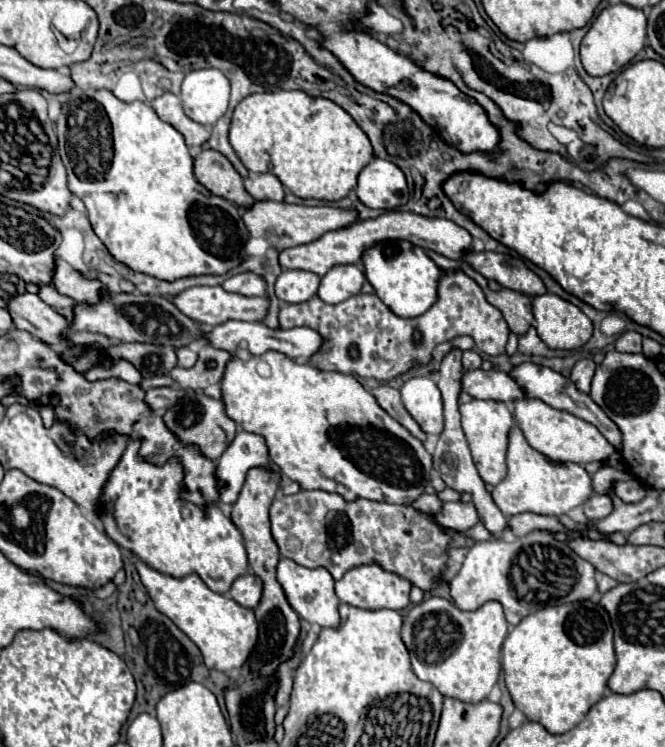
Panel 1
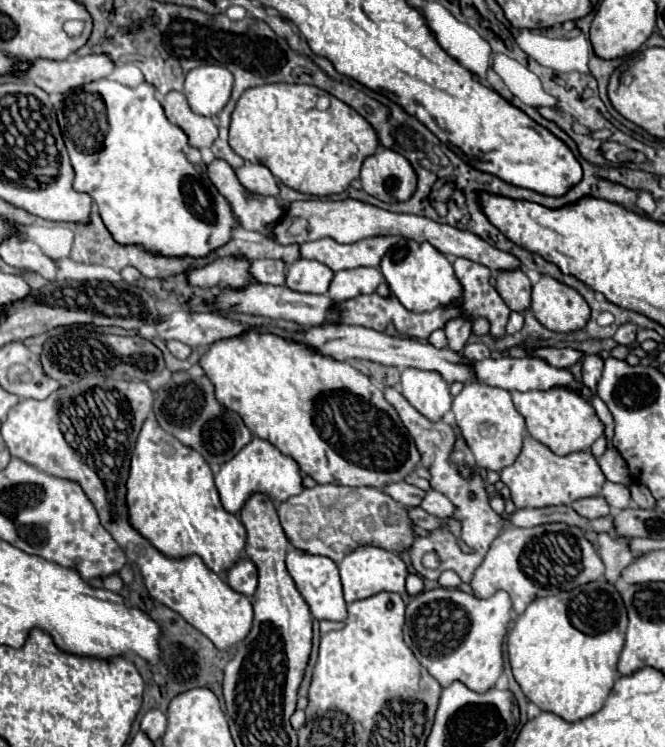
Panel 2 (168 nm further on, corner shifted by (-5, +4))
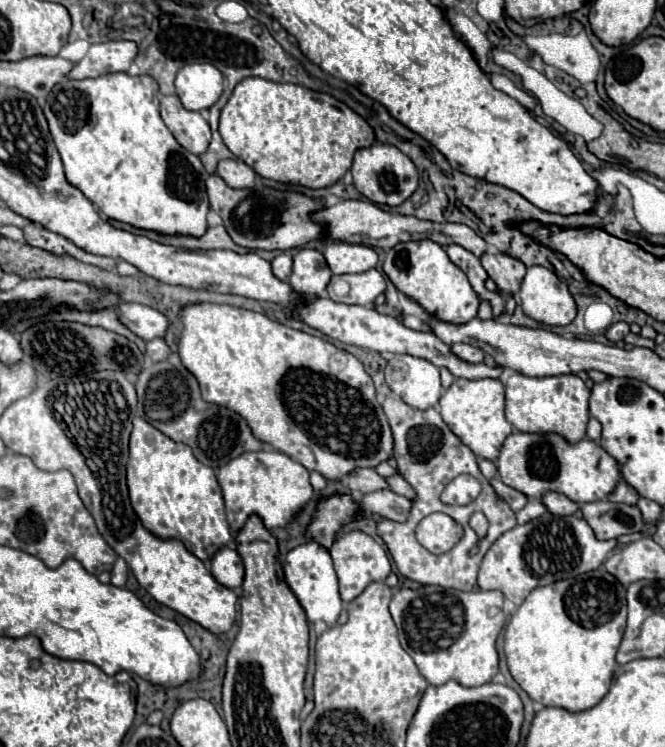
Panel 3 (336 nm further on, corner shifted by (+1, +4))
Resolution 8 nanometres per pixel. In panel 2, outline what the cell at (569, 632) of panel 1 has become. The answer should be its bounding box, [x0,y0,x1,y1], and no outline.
[507,580,627,722]

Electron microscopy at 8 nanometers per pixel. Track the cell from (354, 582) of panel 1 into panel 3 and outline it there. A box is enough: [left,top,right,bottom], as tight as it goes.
[329,530,391,602]

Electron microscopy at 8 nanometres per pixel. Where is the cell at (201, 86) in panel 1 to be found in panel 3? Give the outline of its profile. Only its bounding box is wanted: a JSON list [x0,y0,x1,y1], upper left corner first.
[175,64,223,110]

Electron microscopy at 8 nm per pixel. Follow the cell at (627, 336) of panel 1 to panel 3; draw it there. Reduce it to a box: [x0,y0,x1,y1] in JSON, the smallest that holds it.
[605,322,629,342]

